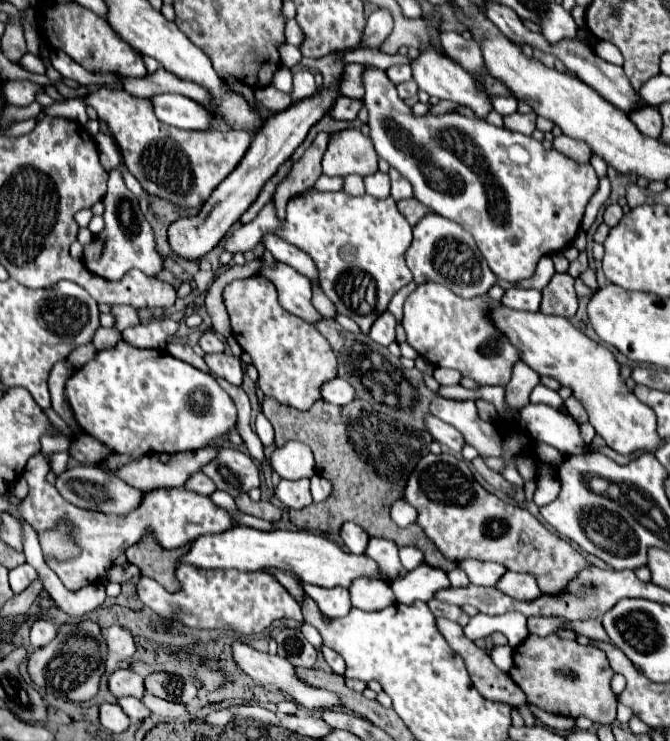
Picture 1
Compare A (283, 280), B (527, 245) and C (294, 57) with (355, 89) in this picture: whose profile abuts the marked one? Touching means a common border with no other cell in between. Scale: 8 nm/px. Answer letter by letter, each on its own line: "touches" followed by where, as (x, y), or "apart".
A: apart
B: touches (362, 82)
C: apart

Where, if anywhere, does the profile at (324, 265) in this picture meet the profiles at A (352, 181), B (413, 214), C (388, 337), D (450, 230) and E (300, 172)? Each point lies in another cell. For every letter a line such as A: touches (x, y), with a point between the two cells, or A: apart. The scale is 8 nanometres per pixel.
A: touches (352, 194)
B: touches (403, 214)
C: touches (375, 320)
D: touches (404, 257)
E: touches (285, 208)

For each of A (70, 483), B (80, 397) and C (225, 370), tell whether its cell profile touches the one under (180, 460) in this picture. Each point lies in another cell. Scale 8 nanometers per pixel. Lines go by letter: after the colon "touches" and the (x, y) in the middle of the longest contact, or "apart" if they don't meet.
A: touches (126, 482)
B: touches (168, 453)
C: apart

